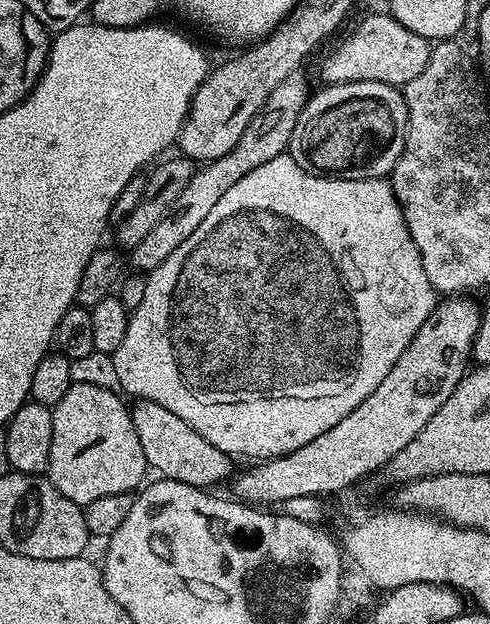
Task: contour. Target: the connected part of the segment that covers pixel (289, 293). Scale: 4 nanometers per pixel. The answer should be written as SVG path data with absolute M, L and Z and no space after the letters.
M285 154L278 158L270 158L270 162L262 162L262 166L258 166L256 170L250 170L244 178L238 178L238 182L234 182L234 186L230 186L230 190L226 190L226 194L222 194L222 198L218 198L214 210L210 210L210 214L206 214L206 218L202 218L198 230L194 230L194 234L190 234L190 238L186 238L186 242L182 242L182 246L178 246L178 250L174 250L174 254L170 254L170 258L166 258L166 262L162 262L162 266L147 273L146 294L142 297L142 306L131 309L126 335L122 337L122 346L118 346L118 350L112 352L110 363L112 363L113 374L120 379L118 388L121 393L127 394L129 392L132 398L149 400L158 406L166 406L166 410L178 414L178 418L182 418L182 422L186 422L186 426L194 426L194 430L198 430L198 434L202 434L202 438L206 438L206 442L210 442L210 446L218 446L218 450L222 450L227 456L233 458L249 456L249 461L252 462L272 460L275 456L285 456L298 450L298 446L306 446L306 442L314 442L314 438L318 438L318 434L330 430L330 426L338 426L338 422L342 422L342 418L346 418L346 414L350 414L350 410L354 410L354 406L358 406L367 396L374 394L374 390L378 390L378 382L382 382L382 378L386 378L386 374L390 374L394 362L398 362L398 358L402 358L406 346L410 346L414 334L418 334L422 322L426 322L429 314L436 309L437 303L438 293L430 286L430 278L426 278L426 270L422 270L422 258L418 254L418 248L414 246L412 235L400 210L400 203L396 201L396 195L393 194L391 183L387 179L338 180L334 176L315 176L302 170L302 166L298 166L298 162L294 162L292 156Z

